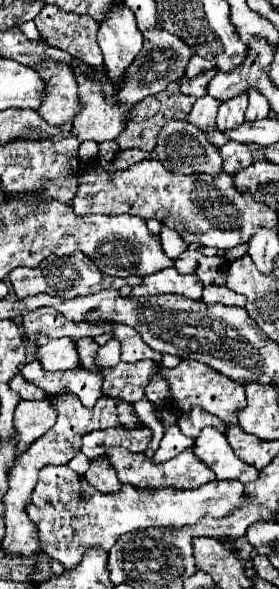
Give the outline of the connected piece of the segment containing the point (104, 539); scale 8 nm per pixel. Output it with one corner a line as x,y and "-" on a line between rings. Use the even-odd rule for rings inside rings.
68,465
62,467
42,467
38,485
34,487
32,501
28,505
28,517
32,523
36,523
40,541
44,543
44,553
52,559
60,561
66,569
74,567
82,555
94,547
100,545
104,551
110,551
110,547
116,543
116,539
124,533
130,533
134,529
148,529
148,527
184,527
194,525
200,517
226,517
232,509
240,505
240,499
244,495
244,485
240,481
210,481
196,489
174,489
174,487
158,487
158,489
136,489
122,485
116,493
100,493
94,485
90,485
82,475
74,473

